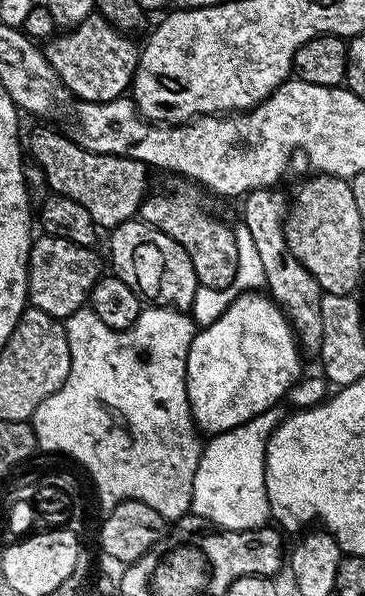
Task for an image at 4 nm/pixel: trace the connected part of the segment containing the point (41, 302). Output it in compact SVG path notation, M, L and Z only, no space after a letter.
M40 235L33 240L32 252L28 258L28 299L33 309L46 311L46 315L68 317L74 311L85 308L86 302L92 296L92 288L102 276L100 270L100 257L96 254L97 250L92 247L75 245L66 239Z

